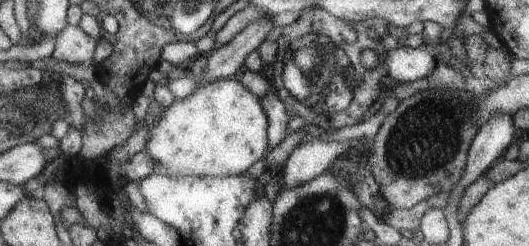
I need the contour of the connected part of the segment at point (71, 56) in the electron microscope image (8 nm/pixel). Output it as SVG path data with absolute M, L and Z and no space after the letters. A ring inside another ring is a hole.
M69 24L58 36L53 57L63 63L90 63L97 40L80 25Z

